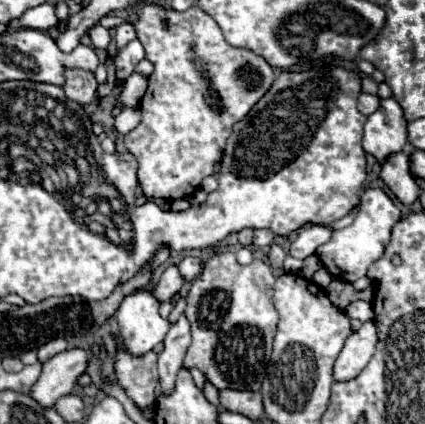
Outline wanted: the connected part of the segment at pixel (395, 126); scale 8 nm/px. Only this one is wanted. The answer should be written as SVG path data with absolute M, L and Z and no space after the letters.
M386 98L382 100L380 110L374 112L364 126L362 148L384 164L392 154L404 150L408 142L406 126L408 122L402 106L394 98Z

